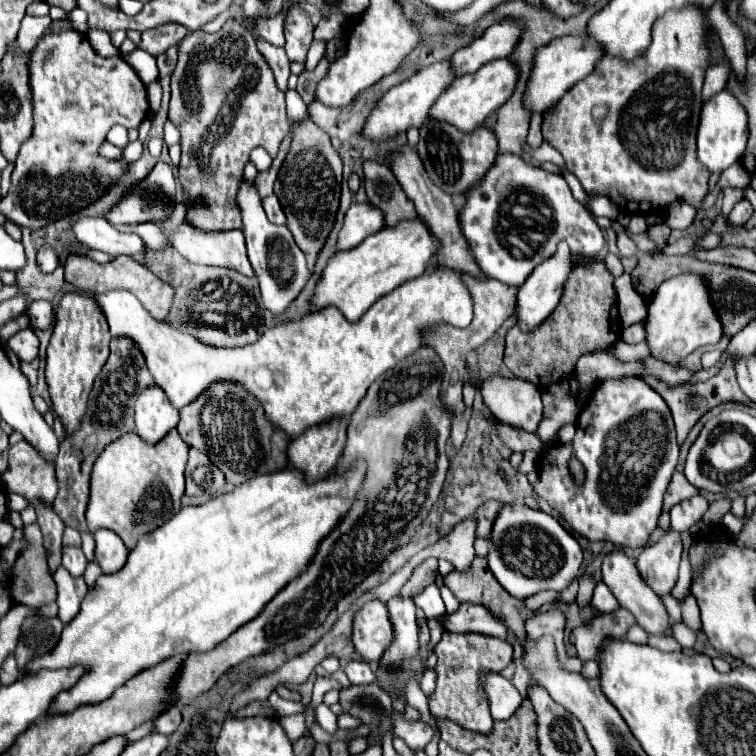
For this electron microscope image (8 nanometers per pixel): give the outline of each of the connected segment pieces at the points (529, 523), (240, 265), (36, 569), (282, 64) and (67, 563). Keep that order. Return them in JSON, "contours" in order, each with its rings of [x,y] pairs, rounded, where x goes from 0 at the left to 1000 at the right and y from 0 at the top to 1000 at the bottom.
{"contours":[[[[675,665],[667,668],[656,681],[648,708],[646,747],[675,787],[683,792],[698,792],[722,779],[749,779],[757,766],[765,763],[770,747],[770,726],[765,716],[730,681],[688,665]]],[[[243,292],[235,306],[228,306],[225,311],[225,324],[249,345],[262,348],[262,351],[286,351],[286,353],[299,353],[310,356],[325,366],[336,366],[336,358],[328,348],[325,340],[325,324],[323,324],[323,308],[317,303],[310,306],[265,306],[257,303],[249,292]]],[[[48,692],[32,694],[32,713],[37,721],[21,739],[15,787],[22,800],[48,806],[71,795],[74,771],[63,755],[53,697]]],[[[341,52],[339,60],[341,60],[344,73],[354,81],[357,91],[362,94],[362,102],[365,102],[365,112],[368,112],[368,118],[378,120],[378,107],[381,107],[381,102],[384,102],[384,81],[381,81],[376,65],[362,62],[362,60],[357,60],[357,57],[349,54],[349,52]]],[[[85,724],[82,726],[82,750],[87,750],[95,763],[111,761],[114,737],[111,737],[108,726],[103,726],[103,724]]]]}

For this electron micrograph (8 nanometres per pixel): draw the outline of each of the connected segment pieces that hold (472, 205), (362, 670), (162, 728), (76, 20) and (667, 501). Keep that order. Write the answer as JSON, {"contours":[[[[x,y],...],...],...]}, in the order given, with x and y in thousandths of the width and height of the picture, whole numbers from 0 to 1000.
{"contours":[[[[675,202],[659,205],[648,224],[648,253],[638,245],[619,253],[608,295],[635,356],[646,366],[680,380],[688,380],[709,351],[730,340],[743,316],[751,319],[759,340],[767,335],[786,340],[802,321],[780,282],[757,261],[746,234],[704,221]]],[[[466,872],[458,880],[455,890],[460,893],[460,901],[466,906],[487,906],[487,903],[495,903],[495,898],[497,898],[497,893],[492,890],[489,880],[484,874],[476,874],[476,872]]],[[[225,935],[220,938],[214,946],[209,946],[204,951],[204,962],[201,962],[201,970],[214,970],[214,972],[228,972],[235,959],[238,959],[238,940],[235,935]]],[[[99,11],[97,15],[94,15],[90,19],[90,24],[93,25],[95,30],[95,36],[98,40],[114,45],[116,41],[115,34],[115,17],[104,11]]],[[[892,626],[889,636],[886,636],[886,642],[884,642],[884,649],[881,649],[881,655],[878,655],[878,671],[876,671],[876,676],[886,676],[894,665],[899,665],[899,663],[905,663],[905,660],[913,660],[913,657],[918,657],[918,655],[923,655],[923,652],[926,652],[926,649],[907,636],[905,626]]]]}

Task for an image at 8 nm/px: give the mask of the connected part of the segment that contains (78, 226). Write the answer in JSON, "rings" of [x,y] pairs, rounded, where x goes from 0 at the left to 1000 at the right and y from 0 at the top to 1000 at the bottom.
{"rings":[[[106,287],[98,292],[95,306],[101,311],[101,319],[130,329],[138,335],[153,335],[153,337],[180,337],[190,335],[190,321],[177,308],[159,308],[153,300],[148,300],[135,287]]]}

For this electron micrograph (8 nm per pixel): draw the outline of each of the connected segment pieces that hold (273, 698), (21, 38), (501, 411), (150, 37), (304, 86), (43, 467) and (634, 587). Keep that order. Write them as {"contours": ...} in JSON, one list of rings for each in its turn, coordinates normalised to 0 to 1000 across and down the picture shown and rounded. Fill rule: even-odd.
{"contours":[[[[360,915],[354,923],[356,931],[366,942],[368,947],[376,948],[386,944],[402,942],[409,931],[392,930],[388,927],[374,926],[365,915]]],[[[61,20],[61,22],[32,22],[29,25],[29,36],[26,36],[26,41],[24,41],[24,49],[21,49],[21,54],[24,54],[24,62],[34,70],[34,73],[40,73],[42,67],[45,67],[45,62],[48,62],[48,57],[56,52],[56,46],[58,46],[58,41],[66,36],[66,30],[69,30],[69,25]]],[[[648,499],[635,507],[627,504],[630,515],[638,520],[640,533],[648,538],[661,560],[672,560],[680,567],[709,573],[720,552],[720,538],[714,517],[709,509],[690,501]]],[[[222,30],[222,33],[212,33],[209,38],[196,38],[188,44],[188,54],[180,60],[183,65],[190,65],[196,67],[198,73],[209,75],[212,70],[217,70],[222,62],[228,60],[235,60],[243,46],[249,46],[249,38],[241,36],[241,33],[230,33],[230,30]]],[[[426,75],[426,81],[421,83],[421,89],[415,94],[402,94],[397,102],[394,102],[394,126],[399,128],[399,134],[405,139],[410,139],[415,134],[415,120],[418,120],[418,112],[423,110],[423,104],[431,99],[434,94],[434,78]]],[[[34,583],[13,591],[11,604],[11,620],[3,628],[8,649],[34,657],[37,668],[69,668],[74,657],[74,631],[69,615],[56,610]]],[[[812,726],[804,729],[796,737],[796,769],[807,776],[807,782],[812,784],[812,790],[817,792],[820,803],[831,806],[839,811],[839,816],[844,819],[844,827],[854,832],[854,837],[862,840],[878,840],[878,835],[884,832],[884,811],[881,803],[876,800],[873,790],[868,784],[862,784],[862,779],[857,779],[857,774],[852,771],[852,766],[847,763],[847,755],[841,753],[841,742],[836,737],[831,737],[823,726]]]]}

